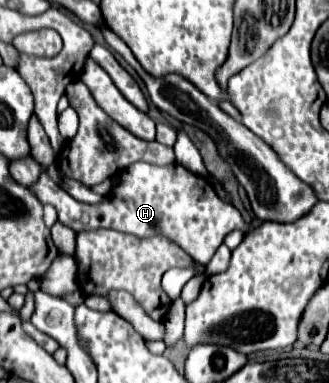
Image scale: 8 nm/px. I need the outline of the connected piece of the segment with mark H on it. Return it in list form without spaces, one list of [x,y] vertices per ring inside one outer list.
[[[135,162],[127,170],[123,170],[121,182],[111,190],[109,198],[95,206],[77,202],[75,198],[65,194],[65,190],[57,182],[53,182],[49,174],[45,174],[45,170],[31,186],[31,190],[43,204],[53,204],[57,208],[59,220],[75,232],[91,228],[113,228],[119,232],[135,234],[139,238],[161,234],[179,244],[195,262],[203,266],[211,260],[211,256],[231,230],[247,232],[261,224],[259,220],[245,224],[239,210],[217,196],[211,180],[189,172],[181,164],[151,166],[145,162]]]

